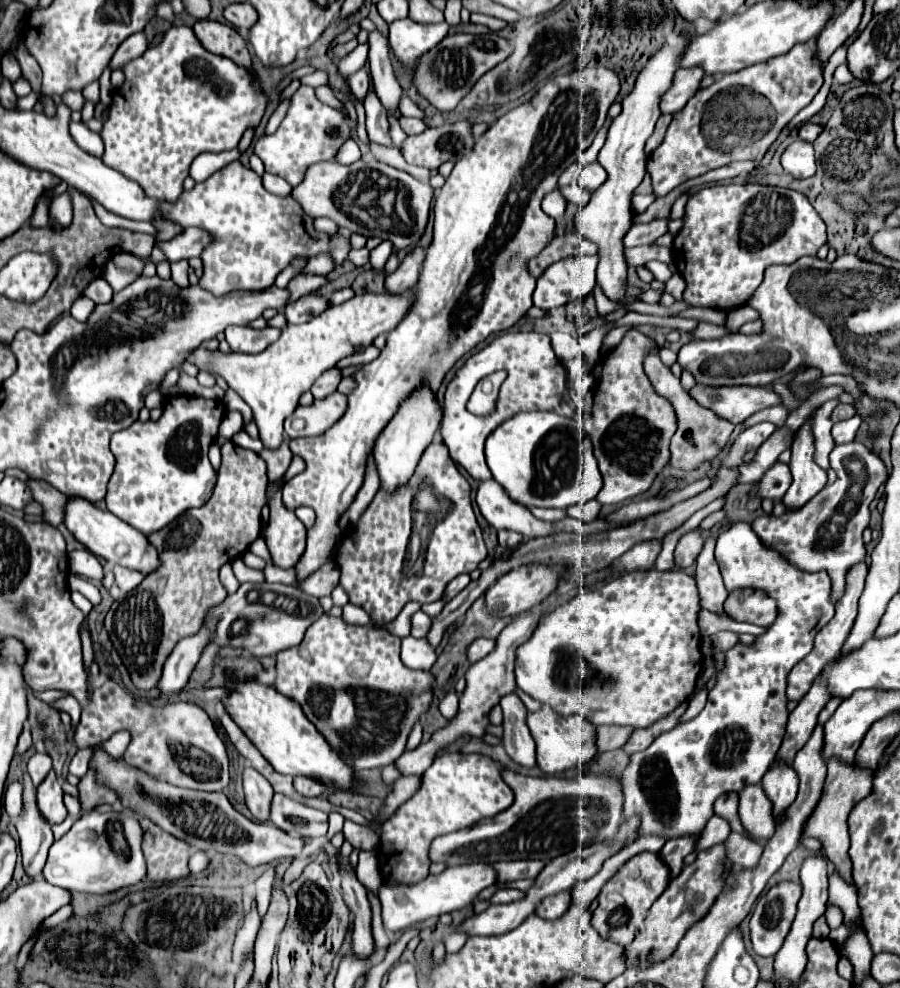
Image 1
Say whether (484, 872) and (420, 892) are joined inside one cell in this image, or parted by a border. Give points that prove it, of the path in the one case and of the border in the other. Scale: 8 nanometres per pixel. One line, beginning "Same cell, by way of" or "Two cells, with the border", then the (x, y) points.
Same cell, by way of (458, 888)

